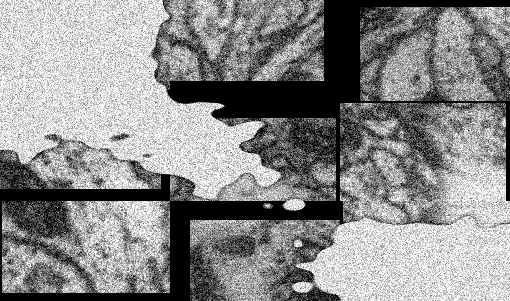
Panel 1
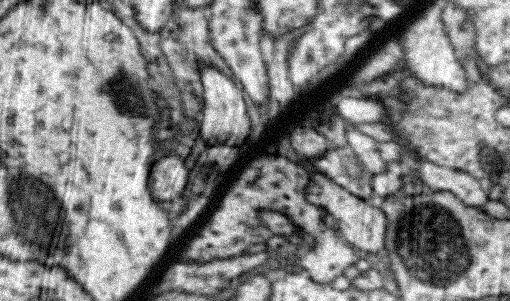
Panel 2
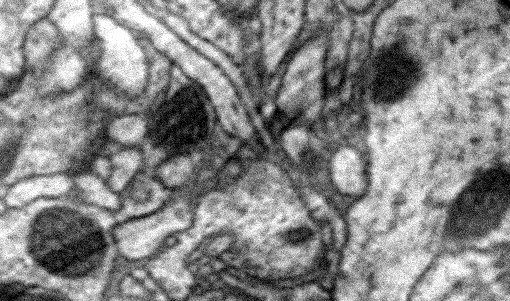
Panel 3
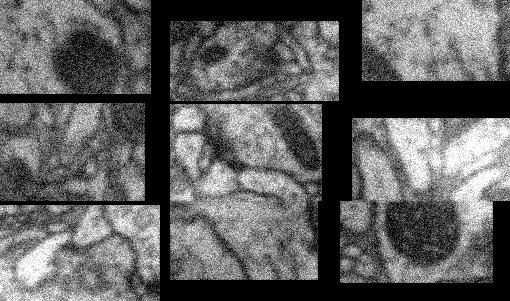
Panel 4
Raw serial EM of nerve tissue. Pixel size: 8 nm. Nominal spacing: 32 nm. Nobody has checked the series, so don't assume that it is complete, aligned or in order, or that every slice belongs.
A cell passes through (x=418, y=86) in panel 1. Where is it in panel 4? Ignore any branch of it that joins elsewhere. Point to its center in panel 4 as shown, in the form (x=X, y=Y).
(x=35, y=266)

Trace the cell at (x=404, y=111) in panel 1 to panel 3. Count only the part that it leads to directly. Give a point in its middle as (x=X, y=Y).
(x=36, y=137)

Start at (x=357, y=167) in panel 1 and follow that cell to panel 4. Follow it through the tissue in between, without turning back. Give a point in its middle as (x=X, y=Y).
(x=179, y=191)

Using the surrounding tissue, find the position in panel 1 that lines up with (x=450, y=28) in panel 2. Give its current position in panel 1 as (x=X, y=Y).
(x=478, y=57)

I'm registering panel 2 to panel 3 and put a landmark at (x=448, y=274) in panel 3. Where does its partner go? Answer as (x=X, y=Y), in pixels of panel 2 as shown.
(x=55, y=286)

